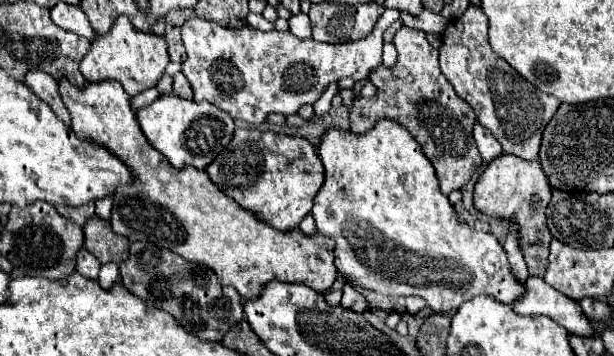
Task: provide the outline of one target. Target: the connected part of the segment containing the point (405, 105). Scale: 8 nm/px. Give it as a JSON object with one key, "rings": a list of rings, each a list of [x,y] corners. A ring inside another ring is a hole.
{"rings":[[[398,30],[394,34],[394,46],[398,50],[398,64],[394,68],[382,66],[370,74],[370,82],[376,86],[376,96],[354,100],[354,108],[350,112],[350,132],[364,134],[382,118],[404,124],[404,128],[420,144],[424,156],[434,164],[440,190],[448,196],[452,190],[460,190],[476,168],[482,166],[482,158],[472,138],[476,122],[474,110],[468,102],[456,96],[452,84],[438,68],[438,54],[432,54],[428,44],[424,46],[420,40],[416,44],[412,42],[410,50],[424,54],[404,54],[404,30]]]}

